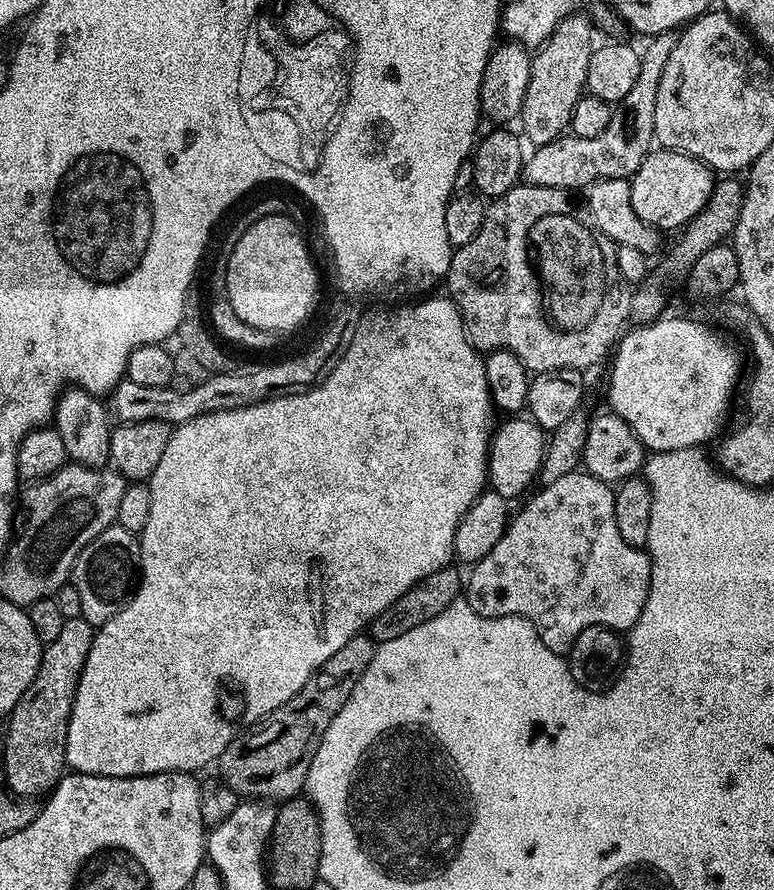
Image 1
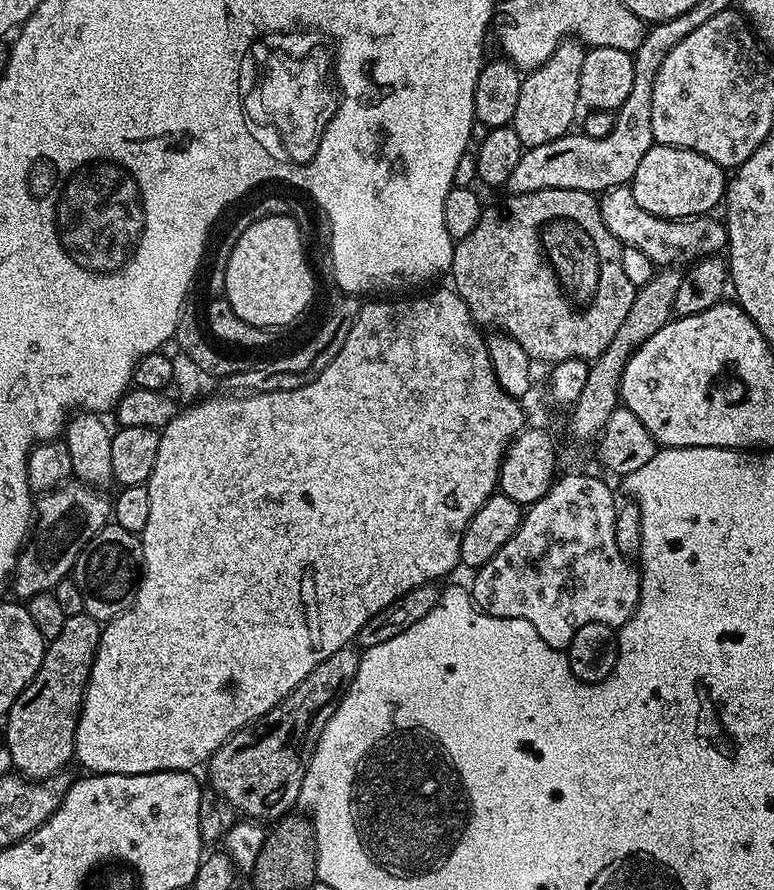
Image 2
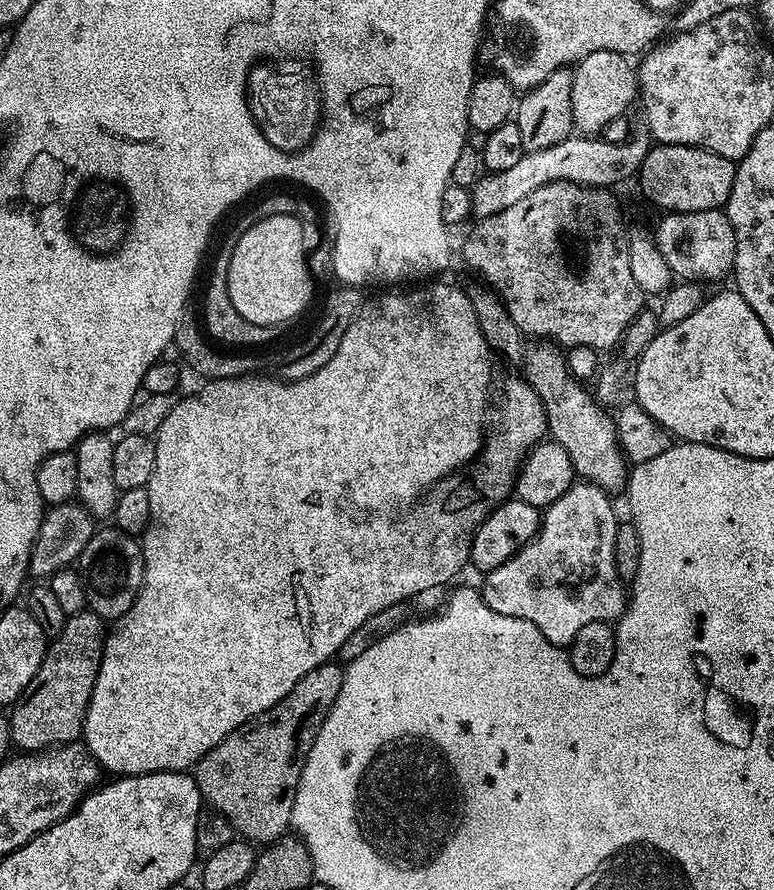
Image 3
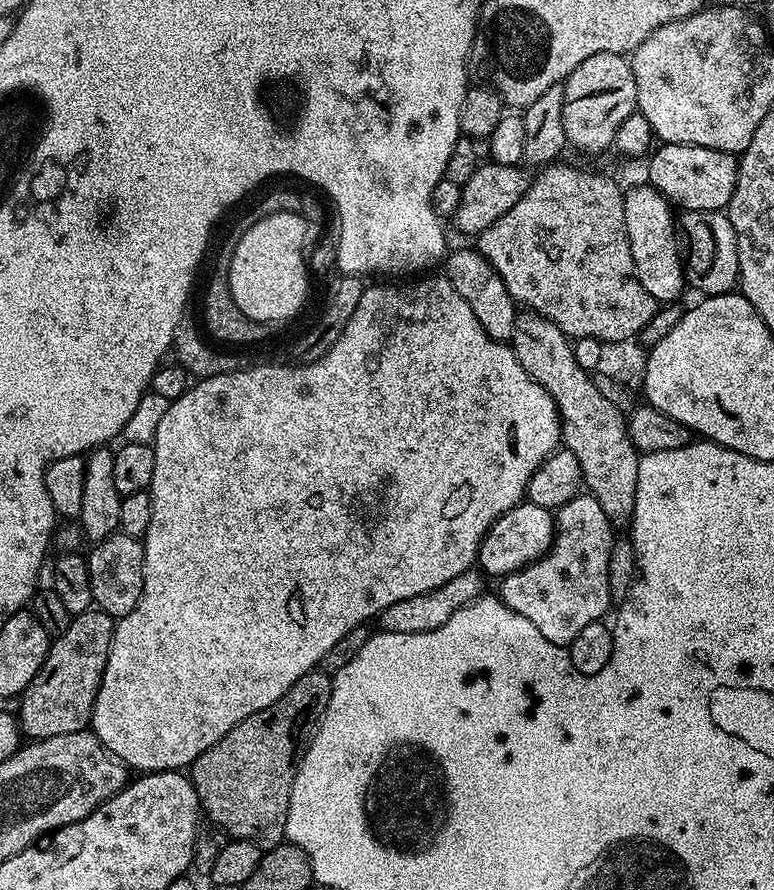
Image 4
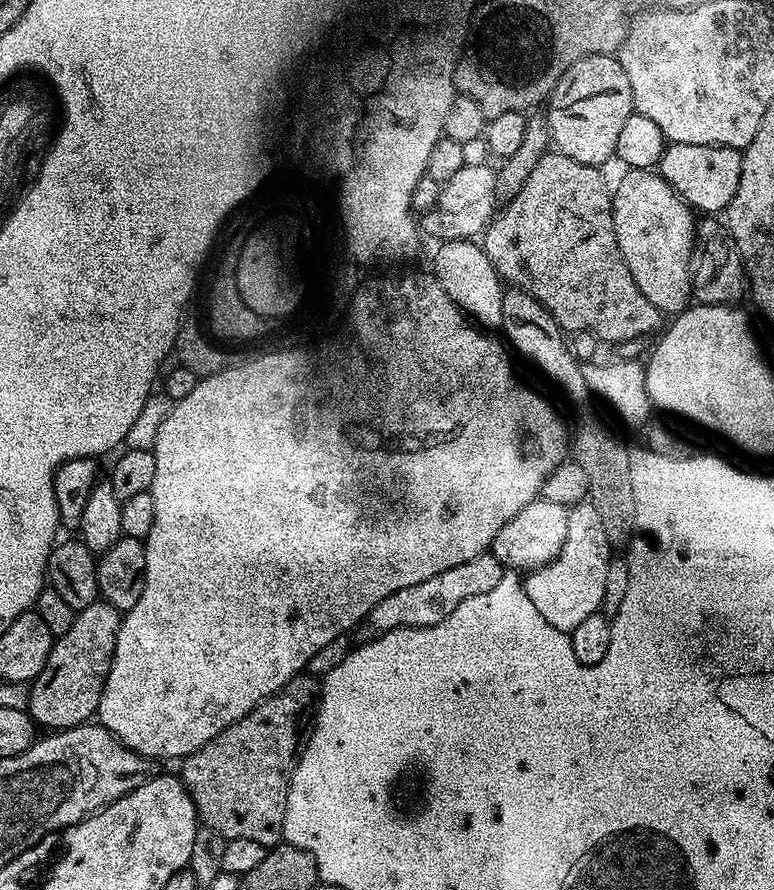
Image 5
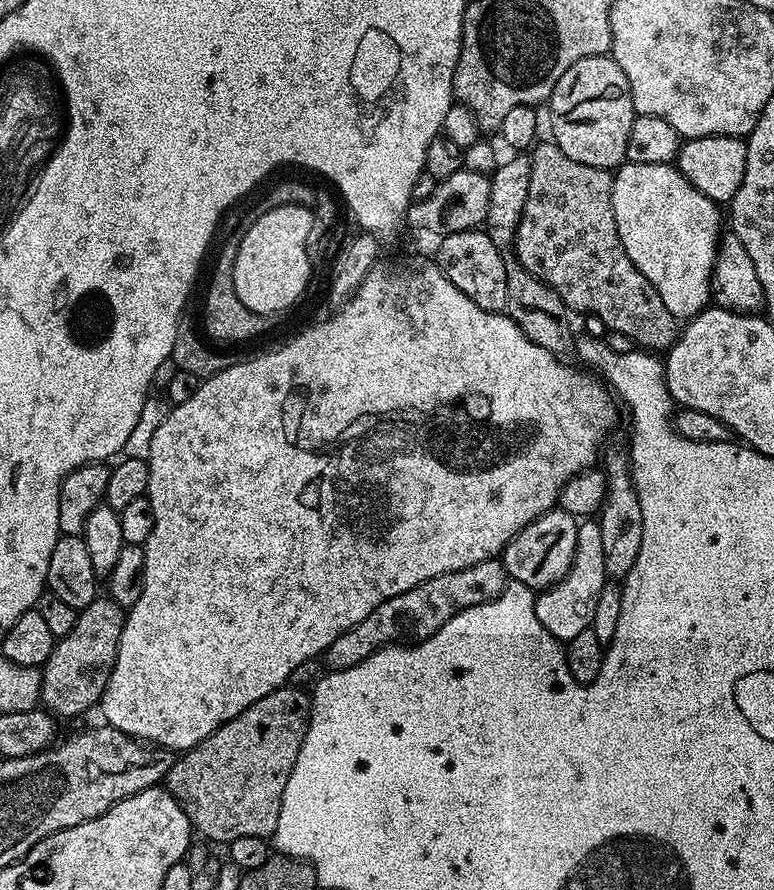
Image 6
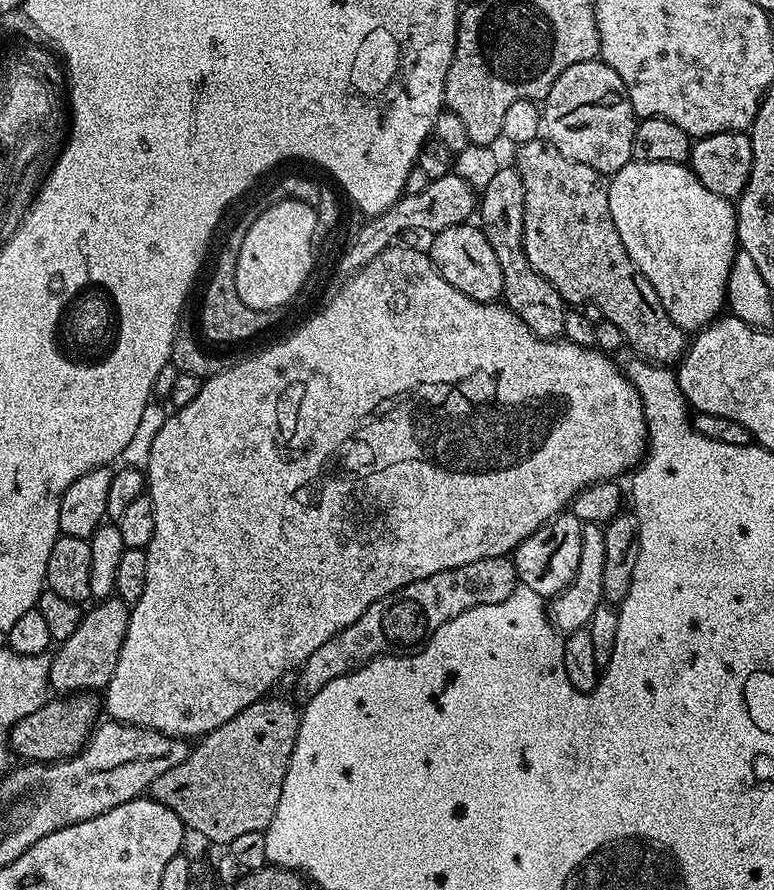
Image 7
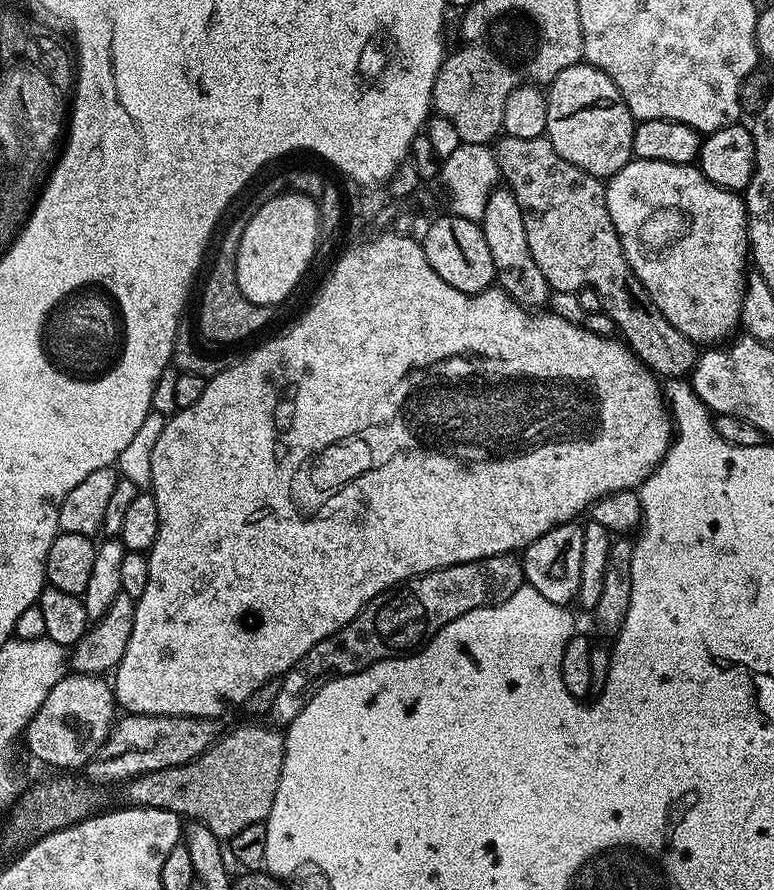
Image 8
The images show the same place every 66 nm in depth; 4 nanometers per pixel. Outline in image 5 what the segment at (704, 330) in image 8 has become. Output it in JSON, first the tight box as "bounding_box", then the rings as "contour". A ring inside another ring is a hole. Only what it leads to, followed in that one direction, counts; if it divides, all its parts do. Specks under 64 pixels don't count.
{"bounding_box":[612,168,697,314],"contour":[[[628,168],[620,181],[615,181],[612,194],[612,217],[614,234],[622,250],[622,258],[638,282],[642,294],[658,306],[662,314],[679,314],[689,307],[692,296],[692,274],[694,271],[694,249],[697,247],[697,217],[694,209],[672,189],[670,182],[660,176],[659,171],[647,168]]]}

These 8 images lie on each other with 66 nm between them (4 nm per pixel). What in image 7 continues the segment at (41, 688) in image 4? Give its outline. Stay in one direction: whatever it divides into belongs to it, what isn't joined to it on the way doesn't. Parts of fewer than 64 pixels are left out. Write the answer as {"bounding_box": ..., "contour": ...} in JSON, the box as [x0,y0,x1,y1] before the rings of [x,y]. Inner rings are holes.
{"bounding_box":[48,594,132,693],"contour":[[[113,594],[93,603],[92,606],[89,612],[87,609],[81,615],[78,630],[74,630],[70,638],[59,641],[58,647],[51,653],[52,665],[48,675],[48,687],[53,693],[99,693],[108,687],[114,674],[114,666],[118,666],[118,654],[122,654],[122,642],[126,638],[126,630],[132,617],[130,605]]]}

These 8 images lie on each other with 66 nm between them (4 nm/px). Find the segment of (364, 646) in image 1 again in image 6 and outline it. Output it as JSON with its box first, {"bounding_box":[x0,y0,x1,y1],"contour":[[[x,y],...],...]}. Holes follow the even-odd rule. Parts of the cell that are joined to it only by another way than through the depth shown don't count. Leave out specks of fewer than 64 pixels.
{"bounding_box":[166,687,312,846],"contour":[[[303,687],[276,688],[266,694],[266,698],[258,698],[258,702],[246,706],[242,714],[214,730],[214,734],[173,759],[172,769],[166,777],[167,790],[178,806],[182,806],[193,829],[205,836],[201,836],[205,841],[217,840],[221,846],[227,846],[234,838],[275,837],[278,814],[282,810],[282,794],[286,790],[286,782],[290,782],[311,717],[312,698]]]}

